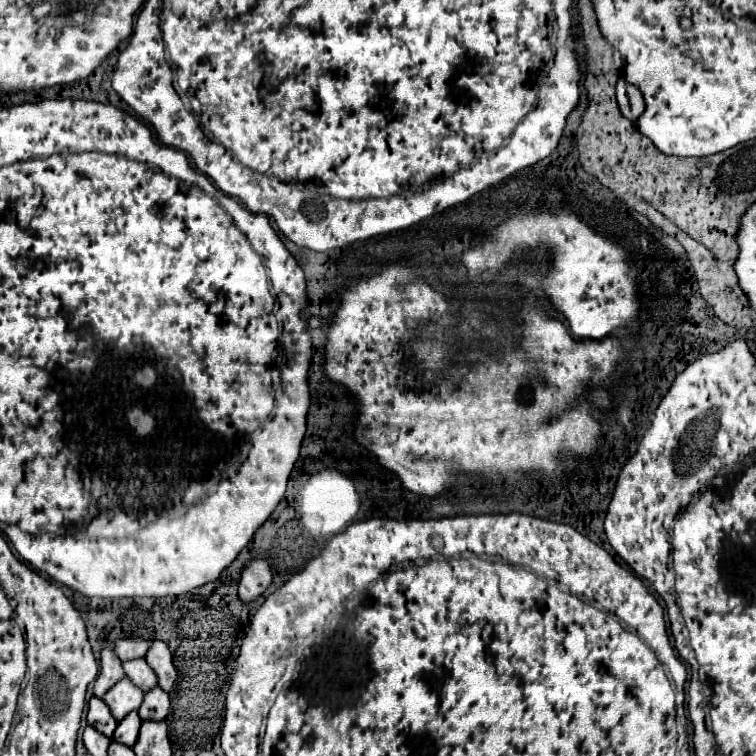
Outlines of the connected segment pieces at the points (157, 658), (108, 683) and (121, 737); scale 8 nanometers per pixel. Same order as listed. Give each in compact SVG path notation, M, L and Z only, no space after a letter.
M152 640L150 648L148 648L148 654L144 656L148 666L156 672L158 676L158 686L166 692L172 690L176 678L178 678L178 672L172 664L172 654L168 650L168 644L162 642L162 640Z
M104 648L100 654L100 674L94 682L94 694L98 698L102 698L106 694L106 690L112 688L122 678L124 678L124 670L122 670L120 658L116 658L112 648Z
M132 712L132 714L126 714L120 722L118 722L118 728L114 730L114 736L116 742L120 744L126 744L126 746L134 746L136 738L138 738L138 730L140 730L140 716L138 712Z

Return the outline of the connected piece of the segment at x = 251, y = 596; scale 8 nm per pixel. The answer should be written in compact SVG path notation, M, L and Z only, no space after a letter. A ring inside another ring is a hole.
M254 558L244 570L242 570L242 578L240 578L240 586L238 586L238 596L244 602L256 600L264 594L264 590L270 586L272 582L272 568L268 564L266 558Z

